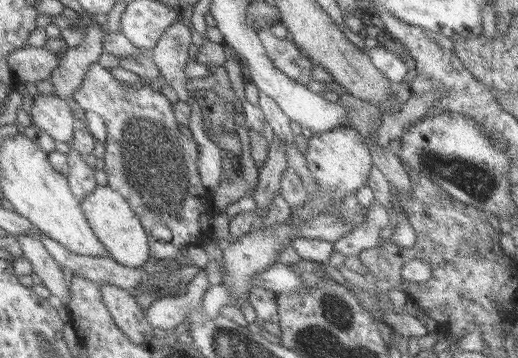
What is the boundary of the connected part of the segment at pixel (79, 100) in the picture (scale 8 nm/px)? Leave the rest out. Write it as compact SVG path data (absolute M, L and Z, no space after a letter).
M93 62L85 71L78 88L73 91L71 100L84 111L97 113L105 127L105 155L103 171L107 177L107 186L117 192L135 212L145 233L150 237L150 230L156 224L163 224L171 234L168 242L148 244L148 257L153 259L175 259L179 249L193 243L200 233L210 228L212 216L209 214L207 188L199 181L197 174L197 144L176 128L176 121L171 112L172 104L160 92L149 85L122 88L122 82L111 76L107 68Z

